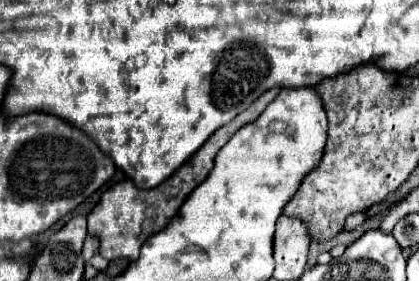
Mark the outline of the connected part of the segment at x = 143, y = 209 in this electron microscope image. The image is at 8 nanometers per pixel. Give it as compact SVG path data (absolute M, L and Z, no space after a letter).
M271 88L267 90L263 96L259 96L259 100L255 100L255 104L251 104L251 108L247 108L245 112L241 112L239 116L235 116L235 120L231 120L233 124L225 124L223 128L219 128L209 140L207 144L203 144L203 148L199 148L199 152L195 152L191 156L191 162L183 164L169 180L165 180L163 184L151 188L151 190L139 190L135 188L129 180L125 182L117 182L115 186L111 186L107 192L103 192L99 204L89 212L87 216L87 228L89 234L97 234L99 236L99 254L107 260L115 260L115 258L129 258L135 260L139 258L139 250L143 246L143 242L161 232L163 226L167 226L173 216L179 212L181 204L185 202L185 198L199 186L199 182L203 182L207 178L207 174L213 168L213 160L217 156L217 152L221 150L221 146L225 146L225 142L231 138L231 126L233 132L239 130L241 126L245 126L247 122L253 122L269 104L271 100L279 94L281 88Z

